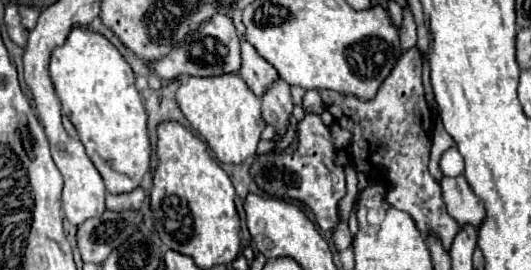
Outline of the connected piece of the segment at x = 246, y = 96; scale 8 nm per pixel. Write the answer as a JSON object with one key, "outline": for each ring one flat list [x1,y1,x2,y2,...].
{"outline":[[238,75,190,77,176,91,176,103,190,125,206,139,220,163,244,163,254,157,264,121,260,115,260,99,248,89]]}

